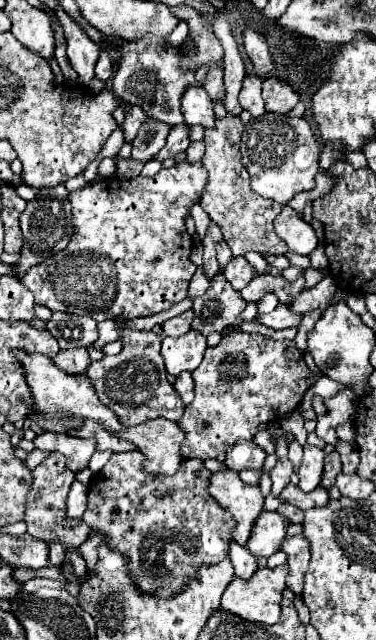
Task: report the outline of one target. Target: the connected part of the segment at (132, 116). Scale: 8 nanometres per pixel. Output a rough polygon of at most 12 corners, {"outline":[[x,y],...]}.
{"outline":[[138,106],[126,110],[120,124],[124,142],[134,140],[138,126],[142,124],[142,110]]}

